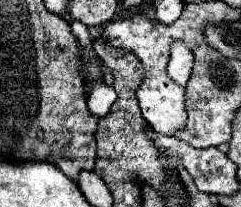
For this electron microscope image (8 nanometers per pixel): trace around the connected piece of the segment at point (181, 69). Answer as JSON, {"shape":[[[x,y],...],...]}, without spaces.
{"shape":[[[176,41],[170,47],[170,61],[168,61],[168,75],[178,83],[178,85],[186,85],[190,79],[194,67],[194,55],[190,51],[190,47],[186,47],[184,41]]]}

